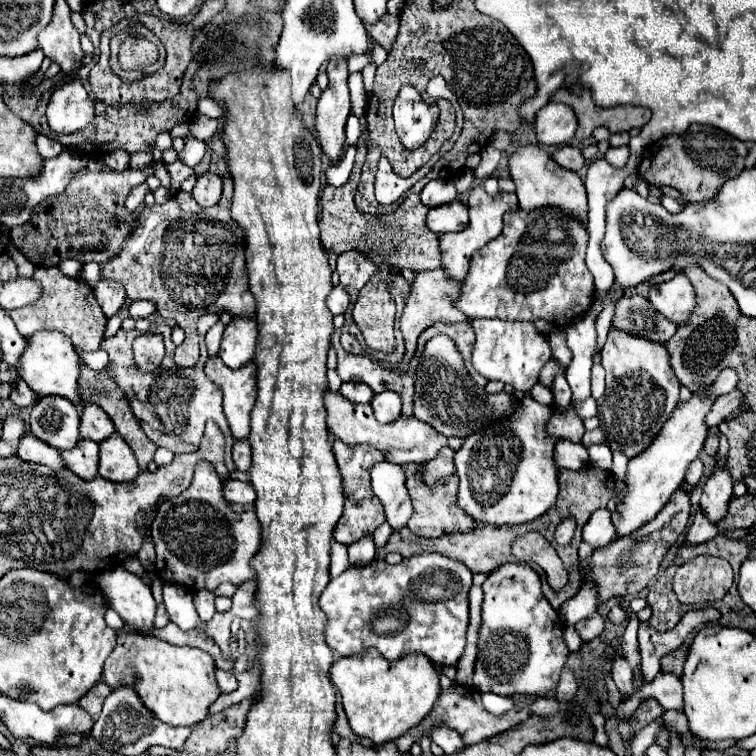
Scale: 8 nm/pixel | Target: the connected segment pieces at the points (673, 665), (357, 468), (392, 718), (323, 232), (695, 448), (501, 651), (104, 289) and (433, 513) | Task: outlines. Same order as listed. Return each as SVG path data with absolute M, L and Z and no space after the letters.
M686 644L686 646L682 646L682 648L666 654L666 656L662 656L662 672L672 672L672 674L680 676L684 660L688 656L688 648L690 648L690 644Z
M340 440L334 442L334 456L336 456L336 464L342 476L342 486L344 486L344 512L334 528L334 540L340 544L352 544L356 540L360 540L366 534L372 534L384 520L384 506L380 504L378 496L372 492L370 486L370 468L384 460L384 456L380 456L380 450L370 448L370 446L346 446Z
M374 648L334 662L330 668L330 680L342 696L342 708L352 732L372 740L374 744L396 740L420 724L430 714L442 692L438 682L440 676L424 654L410 654L390 662Z
M360 118L364 126L364 134L358 142L358 154L354 160L352 174L346 184L340 188L326 186L322 192L322 218L320 218L320 238L322 246L334 254L342 254L346 250L358 250L364 254L370 254L374 260L378 260L378 266L390 274L390 272L402 272L406 268L414 272L424 272L424 270L436 270L440 268L440 248L438 248L438 234L434 234L426 226L426 214L428 206L422 204L422 200L412 194L404 198L404 202L398 206L398 210L390 214L378 214L378 216L368 216L358 212L354 206L354 192L358 186L360 178L360 168L366 158L366 140L368 140L368 130L366 130L366 118Z
M700 386L698 390L692 392L690 400L678 404L672 416L662 426L656 440L640 456L628 462L628 496L612 512L612 520L614 526L618 528L620 538L632 534L644 522L650 522L666 506L666 502L678 490L678 486L684 482L688 466L698 458L702 444L708 438L710 428L706 426L704 418L714 404L714 398L708 396L708 388L710 386Z
M502 564L488 574L488 578L482 584L482 590L484 590L484 604L482 604L482 628L478 640L474 688L480 692L494 692L500 696L512 696L520 692L554 698L556 684L570 650L566 648L562 636L564 622L544 598L538 574L528 564Z
M100 280L94 286L94 294L96 294L96 300L108 318L118 314L126 302L124 286L120 282L112 282L112 280Z
M412 474L408 476L406 480L406 488L408 488L408 494L410 494L410 500L412 500L412 506L414 506L414 512L412 512L412 518L408 520L408 528L410 532L414 532L416 536L424 536L424 538L438 538L448 532L470 532L474 530L476 522L456 506L456 492L458 492L458 476L450 476L446 480L442 480L442 484L438 484L434 490L430 490L424 482L422 482L422 476L420 474Z

